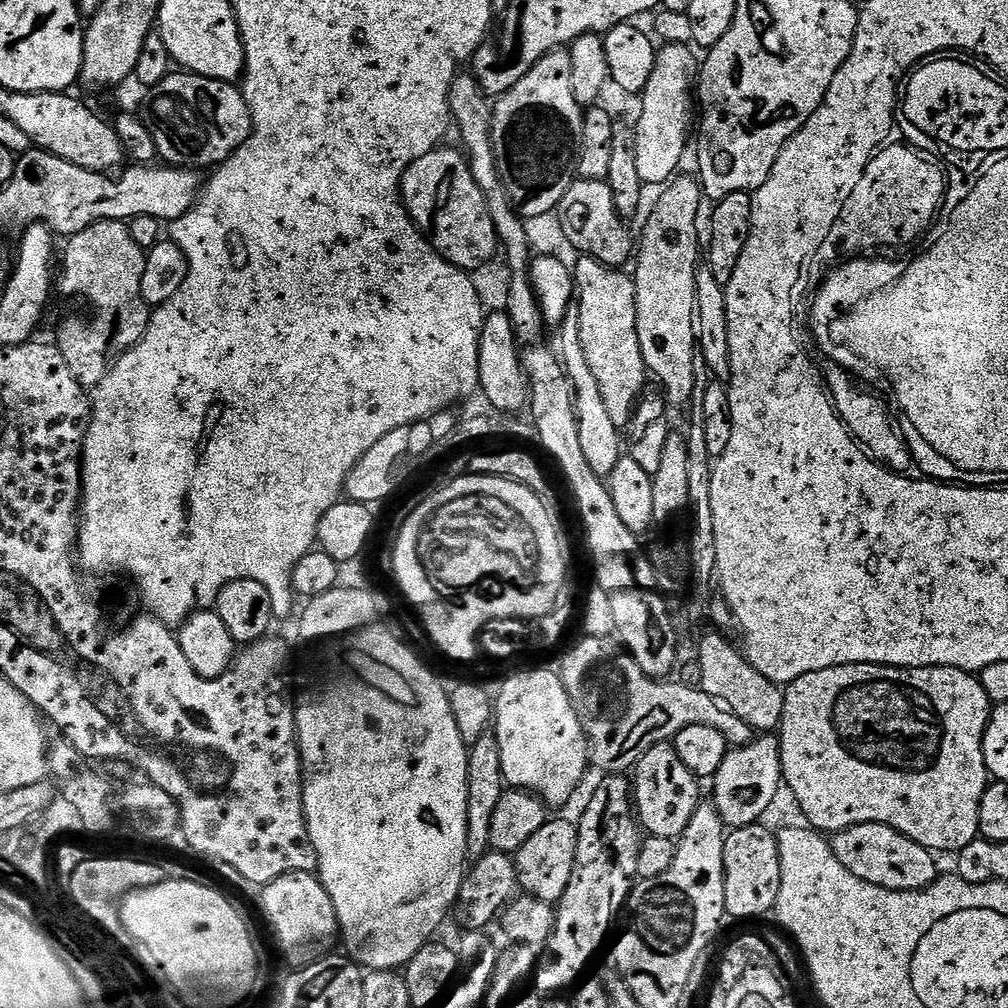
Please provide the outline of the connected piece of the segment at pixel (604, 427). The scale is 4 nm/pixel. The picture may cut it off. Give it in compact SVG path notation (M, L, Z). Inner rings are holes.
M573 302L565 314L565 318L558 327L560 341L555 341L554 347L559 355L562 366L566 370L568 380L572 384L572 393L576 399L576 417L578 418L578 438L582 445L582 455L586 462L590 462L590 470L602 478L607 478L618 466L622 455L622 429L614 426L610 413L602 403L602 394L598 390L598 381L586 362L586 353L582 351L582 338L580 337L580 315L578 304Z

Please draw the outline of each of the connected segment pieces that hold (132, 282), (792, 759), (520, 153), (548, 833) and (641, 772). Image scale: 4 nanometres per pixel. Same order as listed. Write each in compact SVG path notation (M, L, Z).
M103 220L86 230L82 230L77 236L71 237L67 241L68 249L63 249L64 269L58 272L58 292L64 296L85 296L92 303L92 308L96 311L96 317L89 324L64 324L60 328L60 333L54 337L58 345L62 358L66 358L66 366L74 374L74 378L86 390L97 388L102 382L102 378L107 374L116 359L133 348L146 334L148 329L148 317L150 306L142 298L142 270L144 269L145 249L130 238L130 230L127 223L122 220Z
M847 664L814 674L802 674L784 688L784 709L778 729L780 738L780 770L783 783L792 791L798 807L804 811L809 825L821 834L835 834L859 824L885 824L918 842L933 853L958 854L980 836L980 803L988 789L990 777L984 757L984 735L994 705L979 679L973 673L957 668L886 668L882 664Z
M557 50L555 52L547 52L546 55L528 71L526 78L522 78L506 95L499 97L499 99L495 101L492 110L492 145L494 146L494 154L498 162L498 174L502 174L502 182L506 186L506 194L510 198L510 202L516 208L516 213L528 222L533 222L532 220L538 219L539 216L546 215L547 212L555 213L560 207L566 190L570 190L570 186L578 178L576 174L576 163L580 157L584 115L580 103L574 98L574 86L570 82L570 74L574 74L571 51Z
M545 820L542 830L537 830L514 854L519 891L553 906L559 904L562 894L566 894L566 886L570 886L570 874L574 874L574 858L577 854L577 825L568 820Z
M665 742L656 744L635 766L634 812L638 823L648 836L676 840L686 830L694 810L702 802L701 781L690 770L686 770L682 758L678 758L675 747Z

